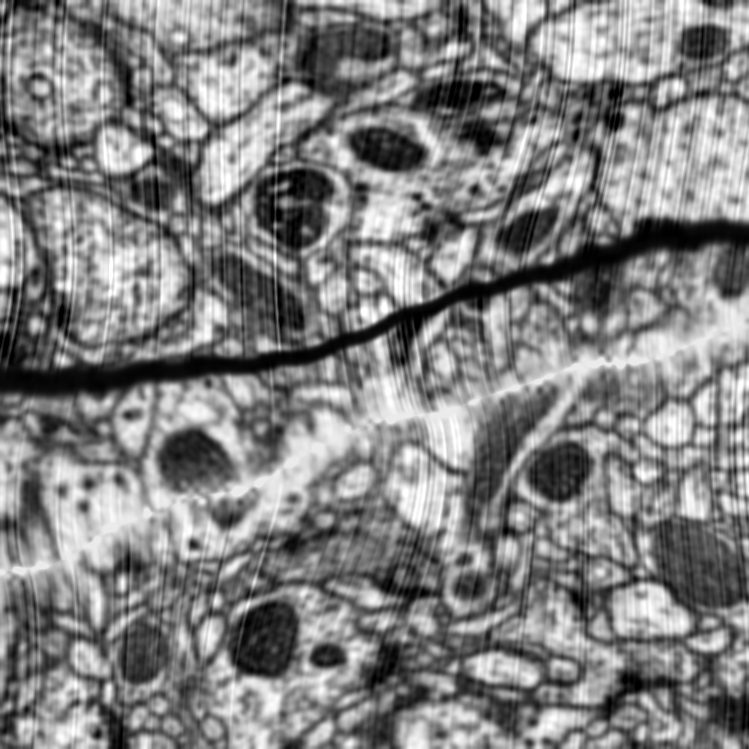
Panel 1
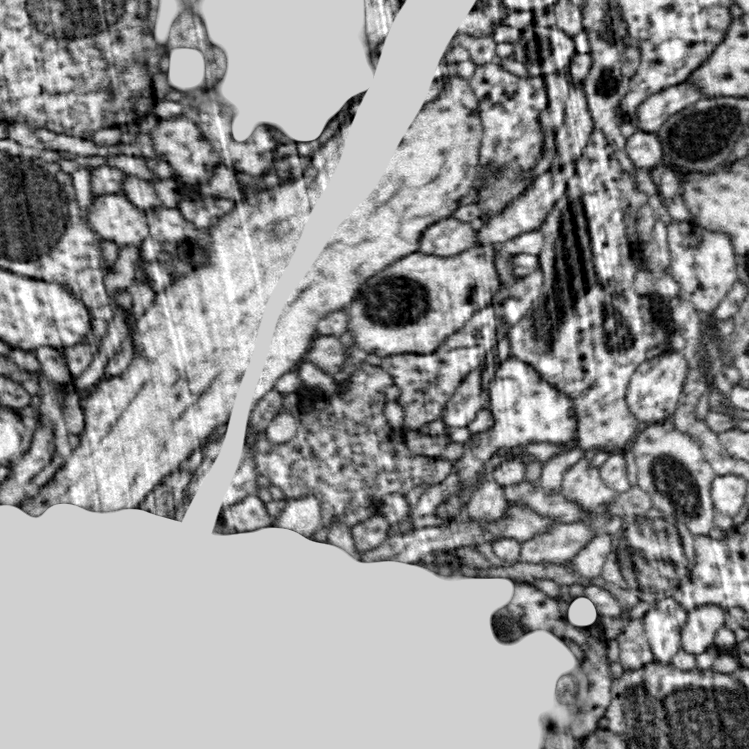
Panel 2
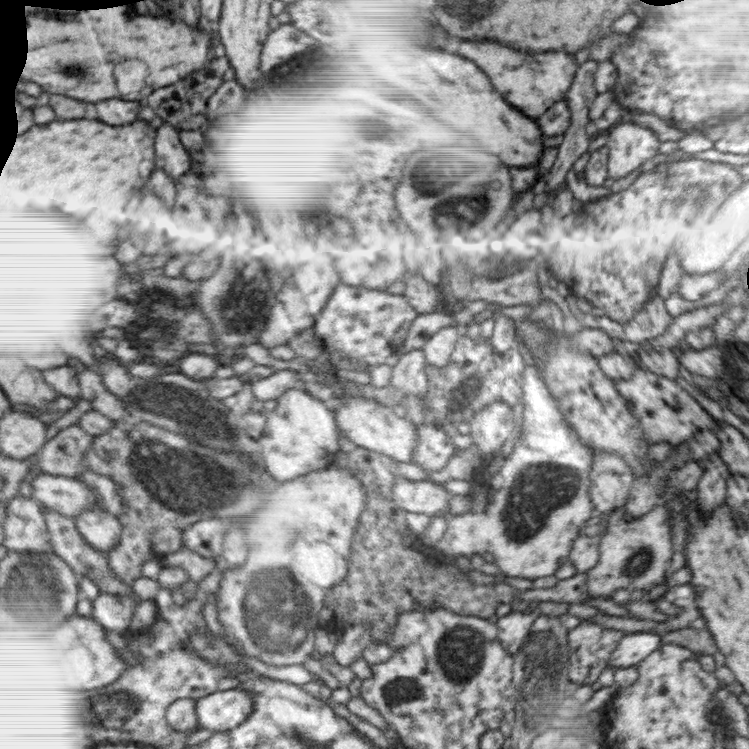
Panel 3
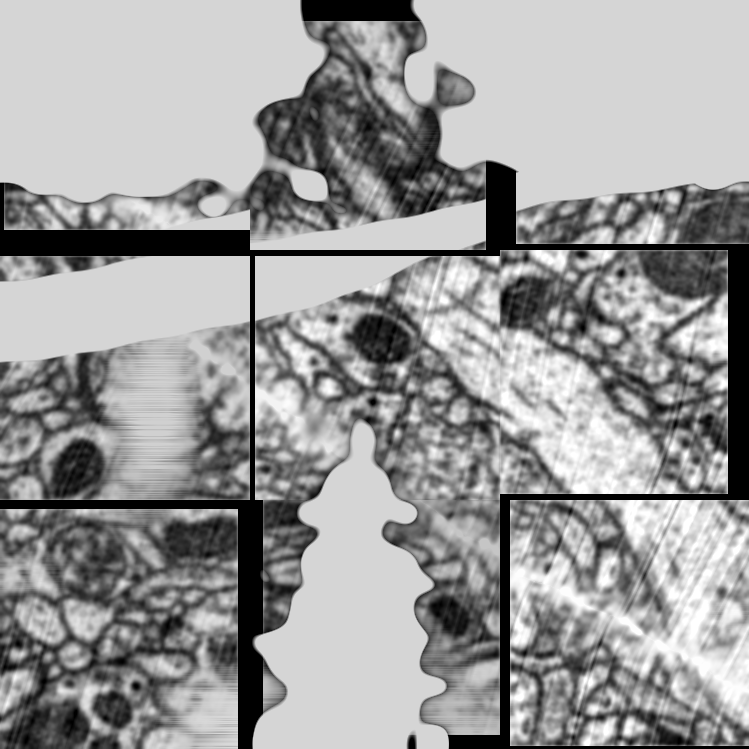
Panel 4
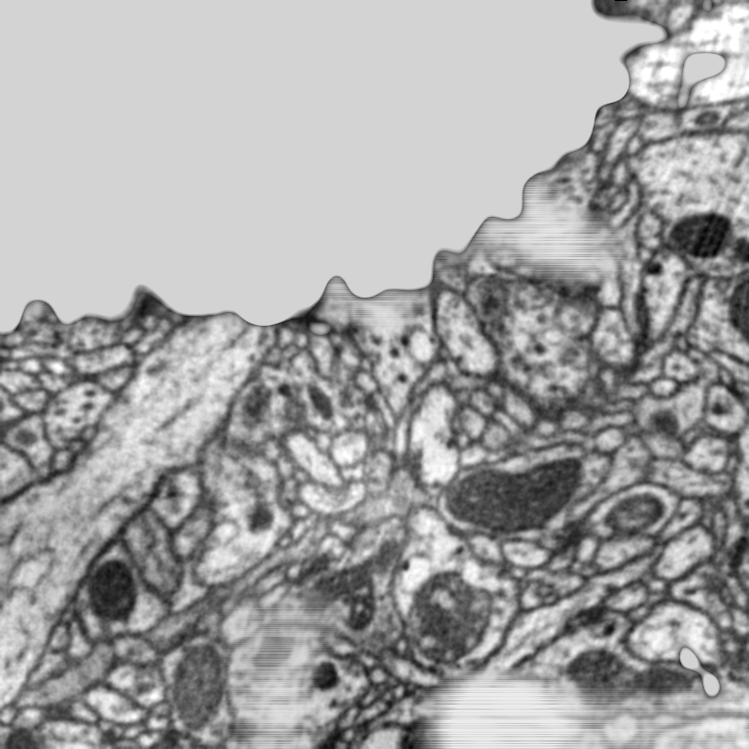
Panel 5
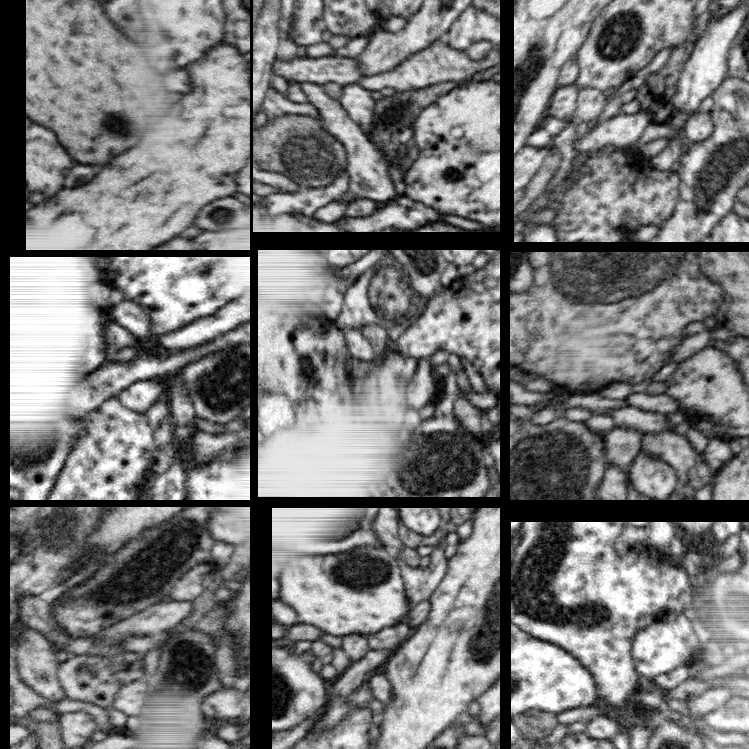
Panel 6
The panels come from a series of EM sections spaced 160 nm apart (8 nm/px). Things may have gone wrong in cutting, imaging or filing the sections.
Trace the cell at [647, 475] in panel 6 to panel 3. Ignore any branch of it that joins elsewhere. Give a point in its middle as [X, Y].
[630, 148]

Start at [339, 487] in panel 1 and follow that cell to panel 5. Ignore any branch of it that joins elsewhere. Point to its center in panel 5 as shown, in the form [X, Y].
[317, 497]

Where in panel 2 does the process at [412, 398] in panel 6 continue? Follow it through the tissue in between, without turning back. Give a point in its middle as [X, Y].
[698, 635]

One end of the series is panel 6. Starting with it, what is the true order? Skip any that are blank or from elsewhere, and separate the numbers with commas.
6, 2, 4, 5, 3, 1

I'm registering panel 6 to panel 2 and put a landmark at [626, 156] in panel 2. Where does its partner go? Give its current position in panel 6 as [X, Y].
[130, 397]

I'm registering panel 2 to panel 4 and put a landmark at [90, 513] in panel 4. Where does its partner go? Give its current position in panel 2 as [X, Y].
[646, 499]

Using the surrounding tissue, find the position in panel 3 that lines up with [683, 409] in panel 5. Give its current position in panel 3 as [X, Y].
[31, 401]

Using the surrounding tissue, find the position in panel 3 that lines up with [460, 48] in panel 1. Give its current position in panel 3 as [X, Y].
[300, 16]

